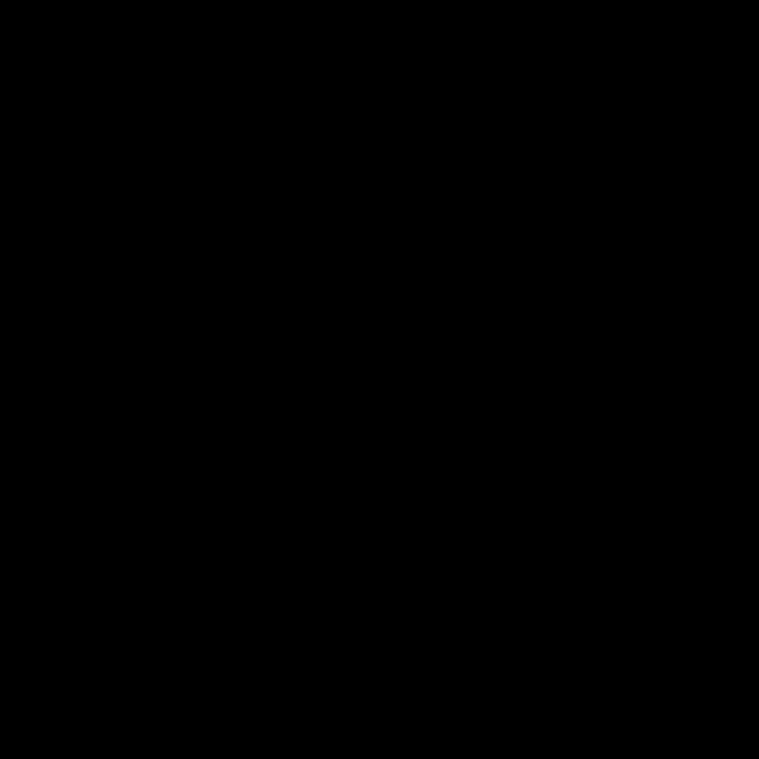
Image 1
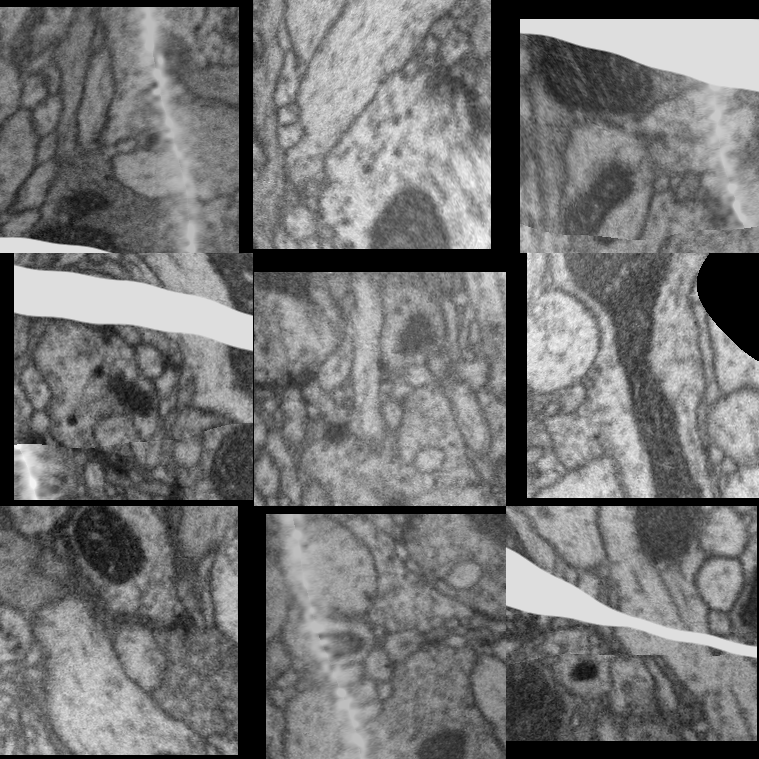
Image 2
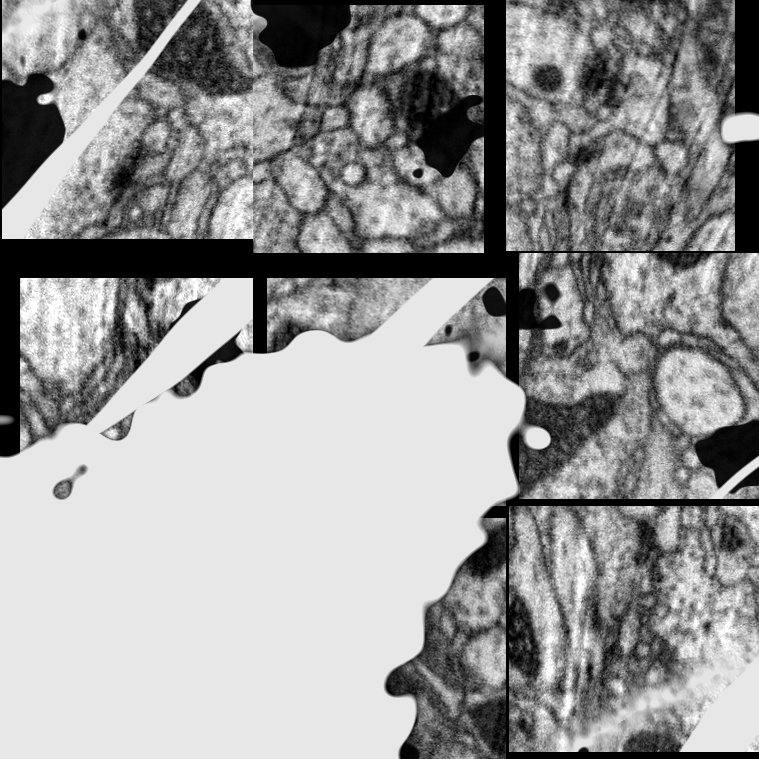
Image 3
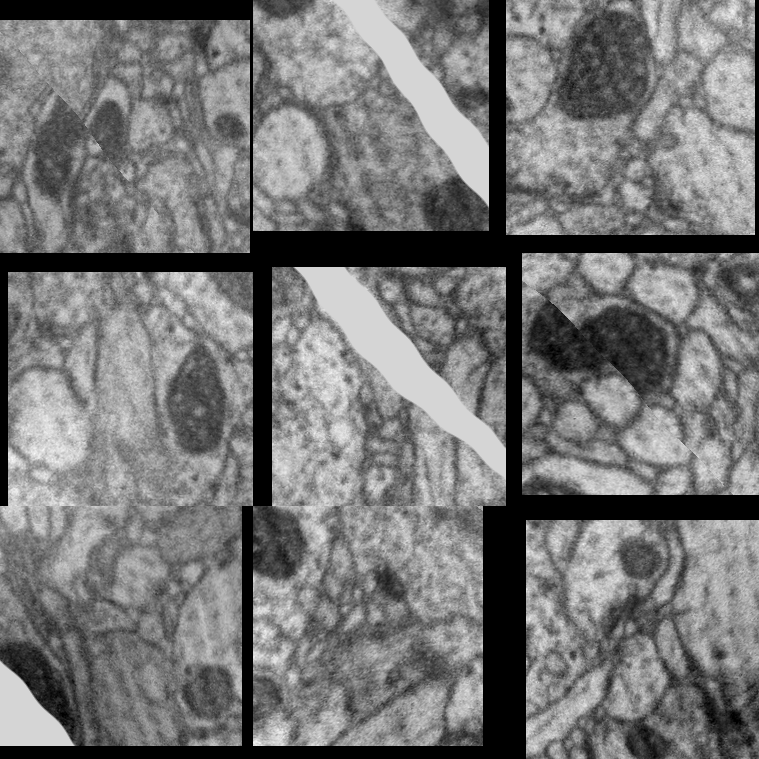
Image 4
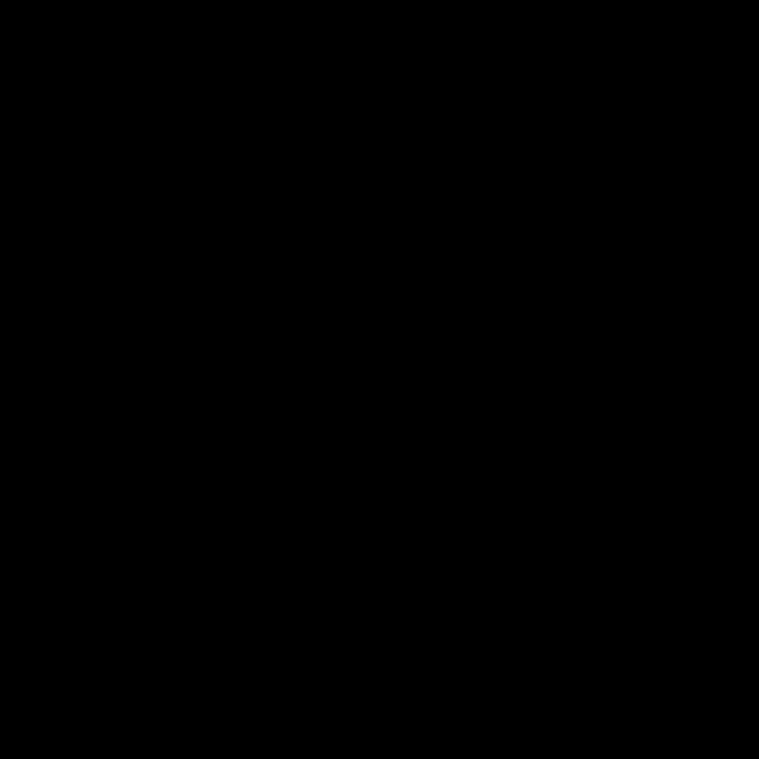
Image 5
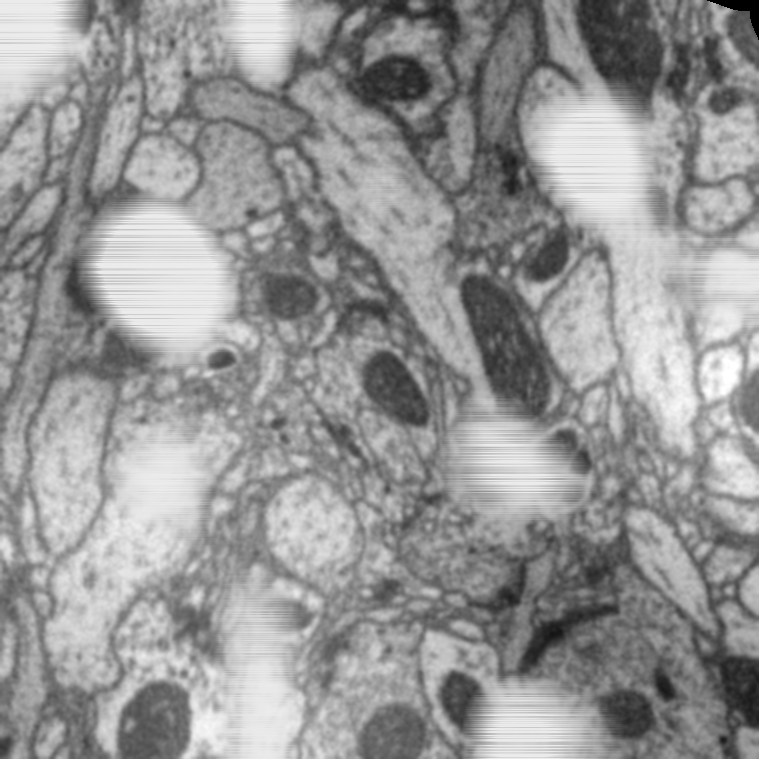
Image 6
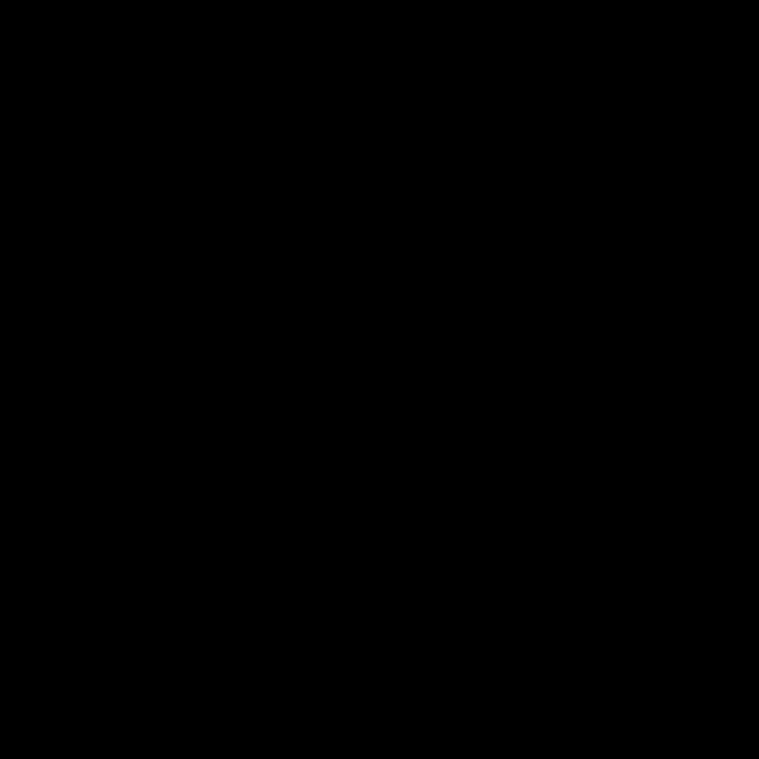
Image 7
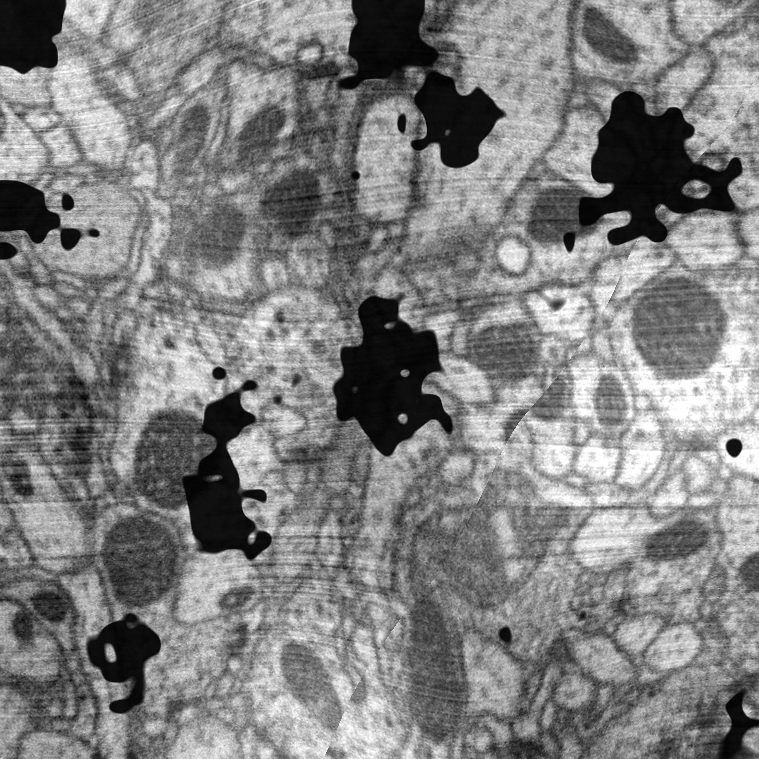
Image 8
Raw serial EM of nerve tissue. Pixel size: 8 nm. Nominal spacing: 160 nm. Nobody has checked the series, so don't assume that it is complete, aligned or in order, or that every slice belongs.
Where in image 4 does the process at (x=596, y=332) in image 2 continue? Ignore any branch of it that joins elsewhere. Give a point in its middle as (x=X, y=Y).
(x=287, y=153)

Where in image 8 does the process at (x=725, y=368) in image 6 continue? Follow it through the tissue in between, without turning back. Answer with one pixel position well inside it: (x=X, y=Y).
(x=642, y=448)

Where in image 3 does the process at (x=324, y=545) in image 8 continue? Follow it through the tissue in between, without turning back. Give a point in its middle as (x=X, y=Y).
(x=640, y=103)

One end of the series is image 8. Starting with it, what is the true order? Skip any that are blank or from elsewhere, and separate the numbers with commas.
8, 4, 3, 6, 2

